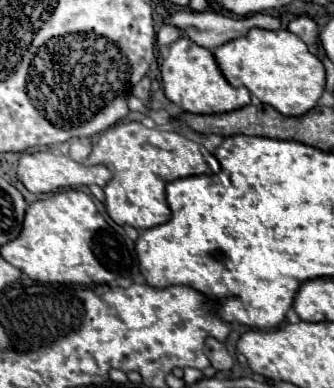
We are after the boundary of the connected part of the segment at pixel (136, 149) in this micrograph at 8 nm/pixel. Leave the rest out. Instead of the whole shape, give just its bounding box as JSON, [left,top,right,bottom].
[84,123,220,229]

